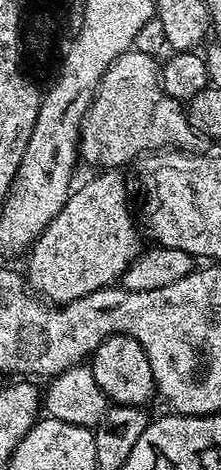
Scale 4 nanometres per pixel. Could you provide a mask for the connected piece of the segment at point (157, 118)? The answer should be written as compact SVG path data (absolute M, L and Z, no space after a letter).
M134 49L126 51L105 73L101 85L95 94L95 100L83 119L83 129L79 133L79 154L82 162L92 163L95 169L123 169L126 163L134 164L140 157L164 149L191 149L196 145L197 132L191 126L188 112L180 100L174 99L163 88L160 68L149 53Z

